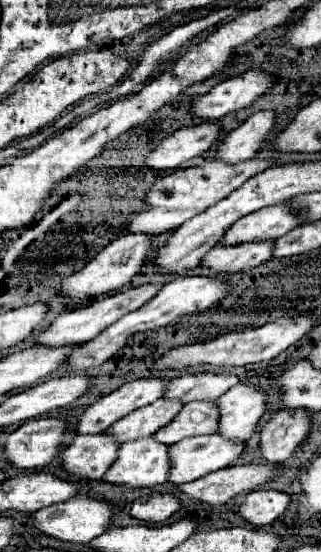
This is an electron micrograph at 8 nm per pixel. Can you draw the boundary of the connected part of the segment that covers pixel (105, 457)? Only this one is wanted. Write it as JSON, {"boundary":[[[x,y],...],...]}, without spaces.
{"boundary":[[[75,436],[61,454],[61,468],[81,480],[101,480],[117,458],[119,444],[113,436]]]}

